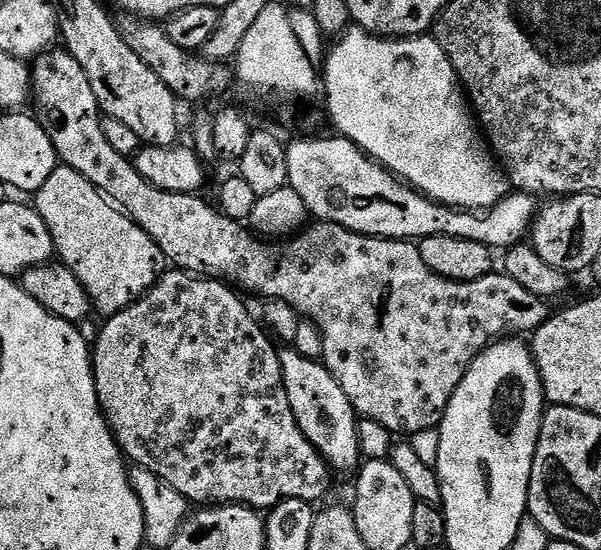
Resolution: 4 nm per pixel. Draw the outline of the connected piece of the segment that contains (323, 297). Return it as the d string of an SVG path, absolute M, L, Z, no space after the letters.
M50 49L45 54L38 55L32 60L31 91L34 98L39 99L42 109L49 111L54 125L57 126L57 131L54 130L52 132L52 139L57 150L58 160L64 166L75 169L75 173L83 173L83 177L87 177L87 181L91 181L91 185L95 185L106 199L116 204L134 223L138 223L156 241L161 252L165 254L166 260L174 268L202 277L224 277L230 284L236 285L238 288L247 287L251 291L258 291L259 294L266 295L266 300L291 304L297 310L298 316L316 324L320 328L321 336L323 337L323 349L321 350L323 362L329 368L329 372L339 381L343 393L347 393L347 397L353 402L358 416L379 420L391 433L397 433L400 427L406 427L406 432L412 433L421 430L423 427L430 426L444 412L445 407L451 401L451 397L459 385L459 381L463 381L467 369L473 364L473 359L480 351L484 351L491 341L504 336L508 332L505 331L508 327L514 327L517 330L514 332L517 333L521 332L519 330L532 333L551 314L551 308L545 304L548 302L542 296L535 293L527 293L527 289L523 289L523 285L519 285L519 281L515 281L510 275L490 273L479 277L475 281L463 281L462 283L454 279L444 279L442 275L434 275L432 271L427 269L427 265L423 261L420 246L413 241L380 239L377 235L360 235L358 231L349 231L346 227L340 227L338 223L317 221L312 224L314 227L312 225L306 226L300 233L286 238L284 241L269 242L251 233L250 228L244 222L232 219L231 216L225 214L224 211L218 209L214 204L213 208L207 200L200 199L202 197L200 194L184 195L178 191L166 191L163 187L155 186L151 180L145 179L138 173L136 162L130 156L117 153L114 146L111 145L111 141L107 141L107 133L103 131L103 125L101 124L103 116L99 101L95 97L95 89L91 89L91 81L87 81L87 73L83 73L83 65L79 65L79 61L75 61L75 57L71 57L69 51Z

